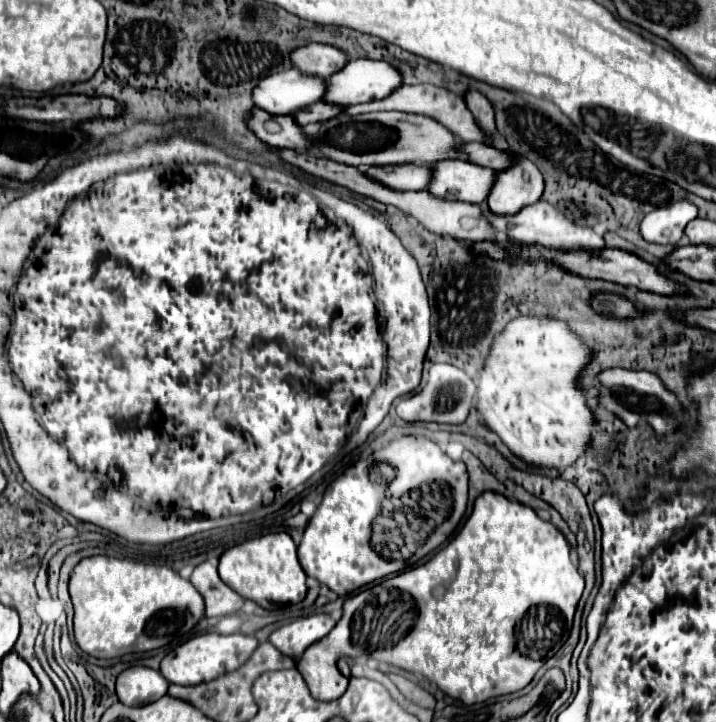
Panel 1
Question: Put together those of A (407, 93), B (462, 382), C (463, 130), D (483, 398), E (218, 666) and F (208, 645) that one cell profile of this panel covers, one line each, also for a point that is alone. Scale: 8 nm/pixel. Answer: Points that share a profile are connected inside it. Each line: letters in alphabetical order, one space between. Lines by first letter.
A C
B
D
E F

